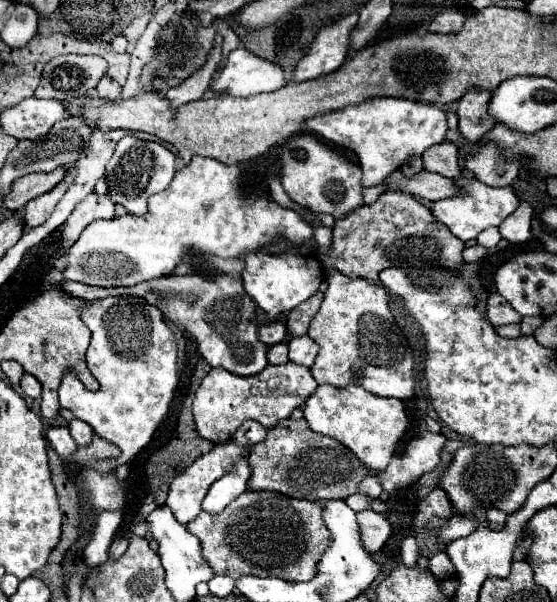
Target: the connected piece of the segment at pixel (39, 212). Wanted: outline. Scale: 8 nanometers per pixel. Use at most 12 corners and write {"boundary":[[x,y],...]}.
{"boundary":[[75,170],[51,192],[23,208],[23,230],[41,226],[51,216]]}

